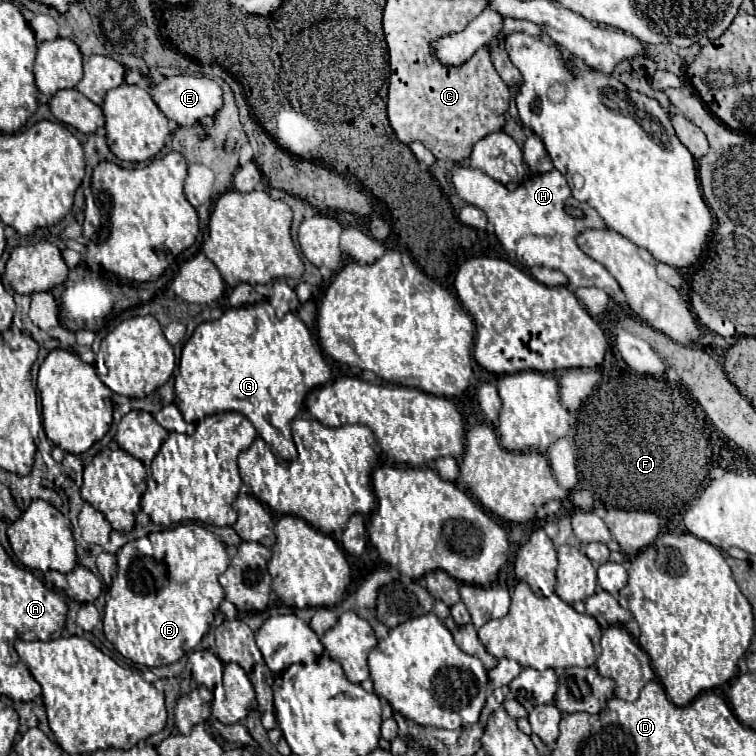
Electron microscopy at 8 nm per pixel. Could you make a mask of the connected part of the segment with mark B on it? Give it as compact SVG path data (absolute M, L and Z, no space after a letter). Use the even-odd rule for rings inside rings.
M180 524L146 538L152 544L155 560L166 562L166 586L154 590L154 594L134 594L134 590L126 586L126 574L118 570L104 608L104 636L124 658L152 668L178 662L184 654L190 654L210 630L214 612L224 600L218 576L226 570L230 558L218 536L200 524ZM168 550L170 558L164 558Z

